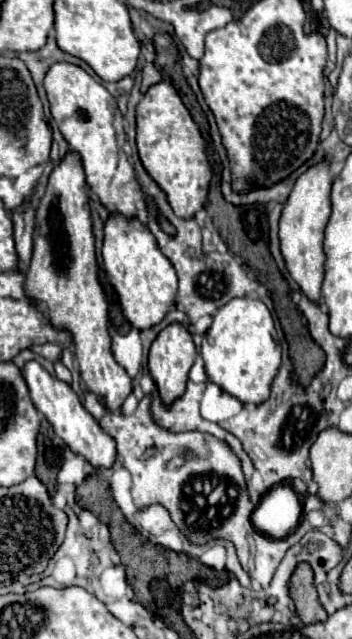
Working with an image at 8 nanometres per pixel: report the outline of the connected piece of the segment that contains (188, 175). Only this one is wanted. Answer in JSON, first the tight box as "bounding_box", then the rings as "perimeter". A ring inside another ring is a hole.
{"bounding_box":[136,81,212,219],"perimeter":[[[168,81],[152,85],[138,103],[136,145],[146,171],[166,191],[174,213],[182,219],[192,219],[206,201],[212,171],[206,159],[200,129],[192,121],[178,91]]]}

